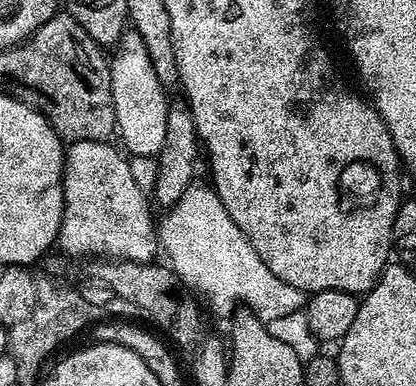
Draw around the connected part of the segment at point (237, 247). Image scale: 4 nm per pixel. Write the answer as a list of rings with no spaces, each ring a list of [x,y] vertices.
[[[190,185],[179,200],[168,206],[169,214],[159,221],[159,249],[163,257],[165,253],[164,260],[177,274],[178,282],[186,281],[191,288],[198,289],[217,313],[229,315],[241,306],[266,323],[281,321],[292,313],[300,314],[307,304],[306,294],[291,287],[291,283],[283,283],[259,259],[247,235],[227,215],[227,207],[223,207],[217,190],[205,185]]]

